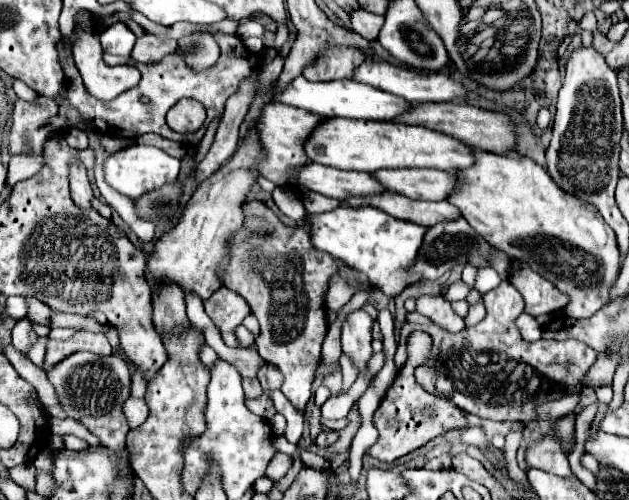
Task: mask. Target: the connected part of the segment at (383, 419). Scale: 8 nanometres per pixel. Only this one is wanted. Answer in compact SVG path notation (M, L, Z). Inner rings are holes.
M408 363L398 369L398 375L390 389L386 391L380 407L374 413L374 425L380 431L378 441L368 449L370 455L374 455L380 461L392 463L394 459L408 455L428 441L436 439L438 435L452 431L452 429L466 429L466 417L464 411L458 409L448 397L438 397L428 391L424 391L416 379L414 379L414 367Z

